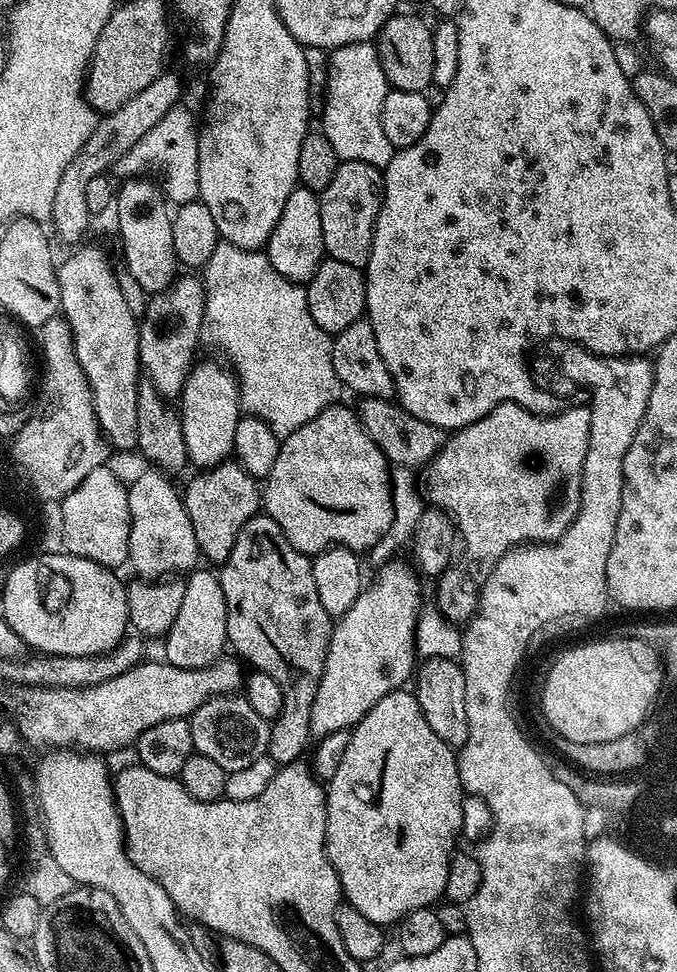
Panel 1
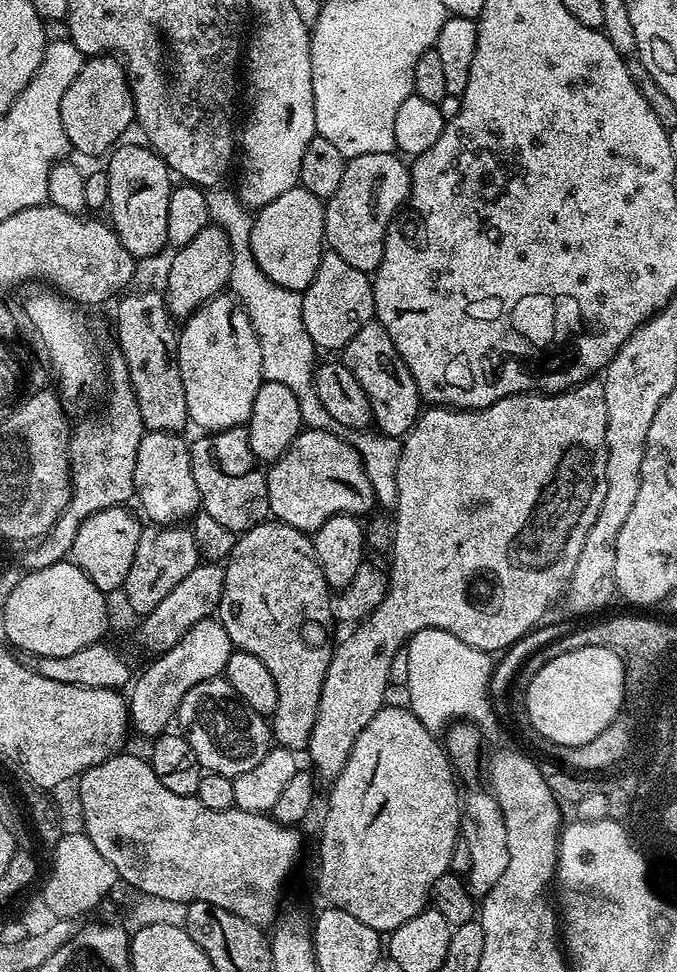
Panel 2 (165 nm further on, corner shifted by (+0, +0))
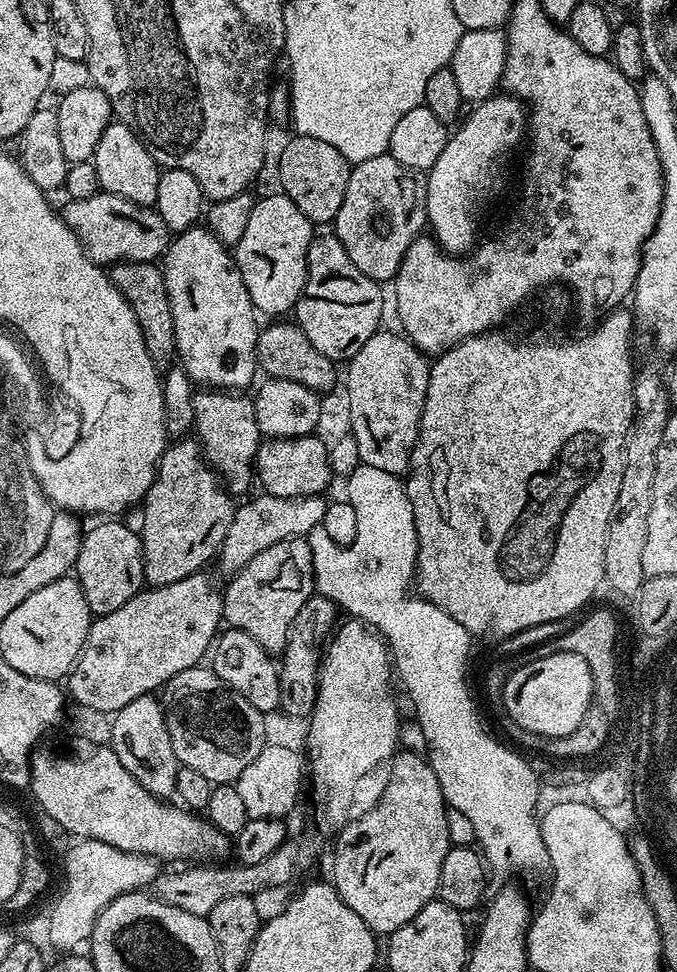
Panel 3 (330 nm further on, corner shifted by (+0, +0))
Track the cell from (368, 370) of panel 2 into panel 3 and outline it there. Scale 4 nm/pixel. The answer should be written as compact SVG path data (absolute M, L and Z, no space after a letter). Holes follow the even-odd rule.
M377 330L370 342L347 361L348 420L352 423L350 434L358 442L361 464L403 477L420 433L430 364L407 336L384 331Z

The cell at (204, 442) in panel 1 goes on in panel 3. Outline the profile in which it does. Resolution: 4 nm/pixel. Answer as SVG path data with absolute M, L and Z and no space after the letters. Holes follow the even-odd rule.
M206 226L188 228L169 243L162 257L162 271L166 282L166 294L170 298L170 310L174 314L176 356L184 373L193 385L208 390L244 390L258 376L256 362L256 338L258 313L250 302L246 282L236 269L233 253Z

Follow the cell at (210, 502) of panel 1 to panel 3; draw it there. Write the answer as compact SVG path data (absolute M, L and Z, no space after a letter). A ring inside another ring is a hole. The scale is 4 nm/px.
M196 390L192 394L196 415L195 439L200 441L205 458L224 487L236 498L243 497L243 492L254 484L256 452L262 443L254 414L255 399L251 395L244 395L248 394L241 394L236 390Z

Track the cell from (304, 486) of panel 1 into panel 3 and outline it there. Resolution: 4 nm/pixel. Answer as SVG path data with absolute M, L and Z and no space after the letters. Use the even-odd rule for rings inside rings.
M319 435L295 436L292 440L265 439L256 452L254 476L263 491L278 498L298 498L299 496L319 496L331 480L332 467L328 464L327 443L319 440Z

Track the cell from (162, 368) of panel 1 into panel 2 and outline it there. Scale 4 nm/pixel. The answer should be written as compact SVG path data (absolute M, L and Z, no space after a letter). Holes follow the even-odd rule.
M209 223L186 246L173 251L169 280L162 287L168 313L173 318L187 318L213 296L228 288L232 251L228 236L217 224ZM180 316L180 317L179 317Z

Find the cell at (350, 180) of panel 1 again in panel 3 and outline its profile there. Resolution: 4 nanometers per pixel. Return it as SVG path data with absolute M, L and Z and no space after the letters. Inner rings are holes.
M390 154L366 158L366 162L352 165L350 182L346 182L346 198L342 198L342 206L338 209L334 221L334 235L342 242L342 246L346 246L350 262L354 262L354 266L358 266L358 270L362 270L366 278L377 282L395 281L406 250L410 250L417 236L426 228L428 216L425 181L425 177L417 169L402 166L402 162L398 162Z

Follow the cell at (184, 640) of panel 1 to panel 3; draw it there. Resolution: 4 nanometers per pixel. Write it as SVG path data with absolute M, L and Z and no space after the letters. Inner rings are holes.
M155 695L134 698L130 706L114 713L110 748L116 753L118 762L126 766L129 777L137 780L139 787L149 796L172 798L176 796L176 772L181 764L176 761L174 750L170 746L170 734L166 730L164 705Z

